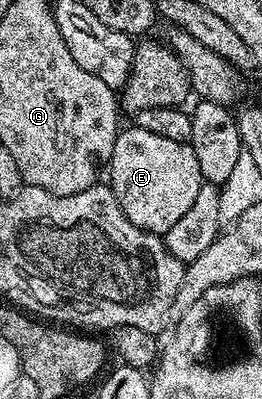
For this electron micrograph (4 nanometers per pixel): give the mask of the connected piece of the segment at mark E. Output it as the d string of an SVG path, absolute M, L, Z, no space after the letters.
M135 125L126 127L117 134L114 141L112 160L106 168L106 179L107 175L109 179L107 182L116 194L118 205L122 205L122 213L126 213L126 217L130 217L130 221L138 225L138 229L163 237L188 212L190 205L198 197L198 189L205 186L202 169L198 169L198 157L194 157L191 143L170 141L169 138L160 137Z

